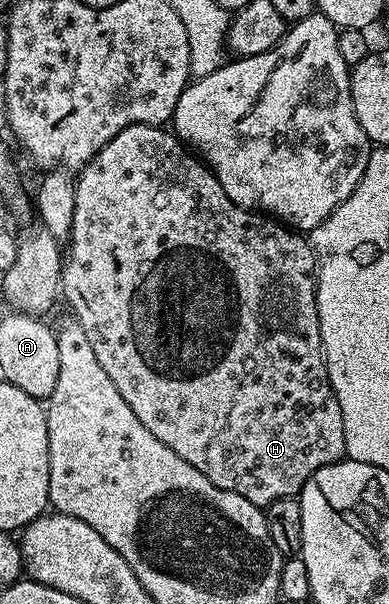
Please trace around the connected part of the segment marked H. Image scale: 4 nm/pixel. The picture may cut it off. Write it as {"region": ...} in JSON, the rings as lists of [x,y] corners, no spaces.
{"region":[[[132,125],[123,131],[119,131],[119,135],[115,135],[115,139],[108,141],[91,160],[81,166],[79,172],[76,174],[75,182],[73,229],[70,231],[67,248],[64,250],[61,263],[61,297],[63,301],[66,301],[66,303],[73,308],[74,314],[72,313],[72,316],[75,318],[77,324],[83,327],[83,335],[87,335],[87,343],[91,343],[91,348],[94,349],[95,356],[99,358],[99,367],[103,367],[103,371],[107,371],[107,376],[111,378],[111,383],[115,383],[115,391],[119,391],[119,395],[123,395],[127,407],[131,407],[131,411],[135,411],[135,419],[139,419],[139,423],[143,423],[143,427],[147,427],[147,431],[151,431],[151,435],[155,435],[155,439],[159,439],[159,443],[171,447],[171,451],[175,451],[175,455],[179,455],[179,459],[187,459],[187,463],[191,463],[191,467],[195,467],[195,471],[203,471],[203,475],[207,475],[207,479],[211,479],[211,483],[215,483],[215,487],[223,487],[223,491],[235,491],[235,495],[243,495],[243,499],[251,499],[251,503],[264,507],[265,518],[267,519],[267,531],[270,533],[271,540],[275,543],[275,547],[279,547],[282,558],[288,559],[298,556],[301,552],[301,540],[303,539],[303,521],[301,519],[301,502],[297,496],[307,483],[307,479],[309,479],[319,467],[327,467],[331,463],[335,463],[345,457],[343,411],[339,411],[339,399],[335,399],[335,391],[331,387],[329,376],[327,375],[325,355],[321,352],[321,332],[319,331],[319,311],[317,310],[317,283],[315,280],[317,256],[313,253],[312,244],[310,244],[306,238],[304,241],[304,239],[301,238],[304,236],[302,236],[300,232],[294,231],[290,226],[252,209],[239,207],[234,201],[227,199],[227,195],[223,191],[223,187],[219,187],[219,183],[215,179],[212,169],[210,169],[204,161],[194,156],[194,154],[165,127],[158,127],[156,125]]]}

